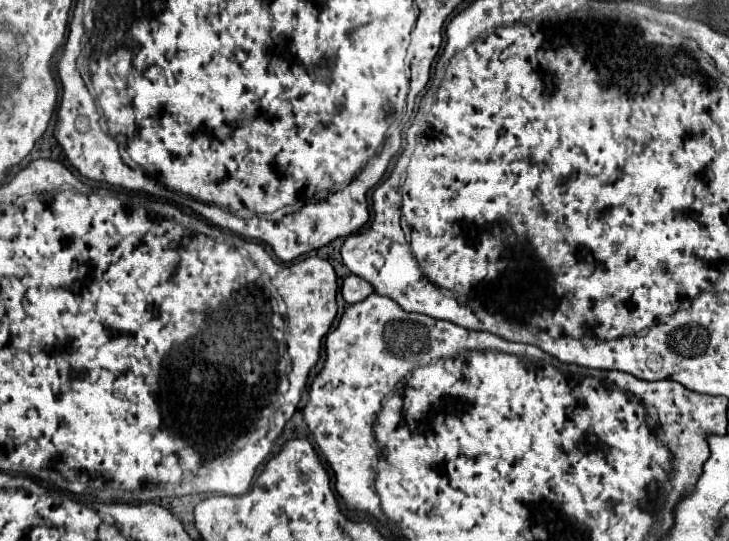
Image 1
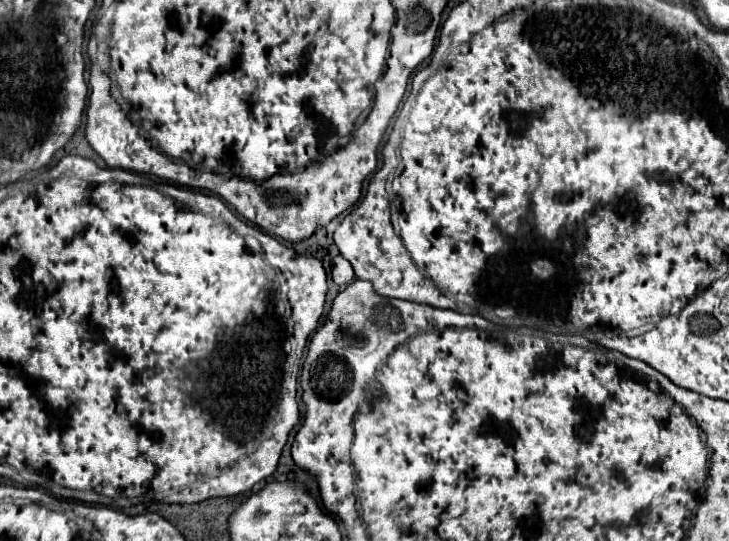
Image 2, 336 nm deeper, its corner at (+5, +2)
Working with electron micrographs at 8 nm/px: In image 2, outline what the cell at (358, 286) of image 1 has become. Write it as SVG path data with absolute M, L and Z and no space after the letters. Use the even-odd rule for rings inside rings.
M336 255L336 257L332 259L330 275L332 275L332 281L334 281L336 285L348 285L350 281L354 281L352 267L350 267L350 263L348 263L342 255Z

